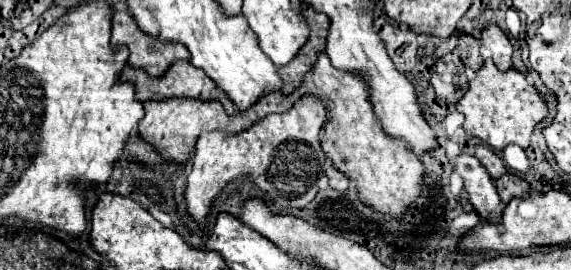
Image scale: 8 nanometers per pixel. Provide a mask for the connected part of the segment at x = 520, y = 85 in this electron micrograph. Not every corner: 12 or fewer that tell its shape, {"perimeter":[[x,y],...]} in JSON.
{"perimeter":[[487,59],[457,101],[465,131],[527,149],[549,115],[521,71]]}

